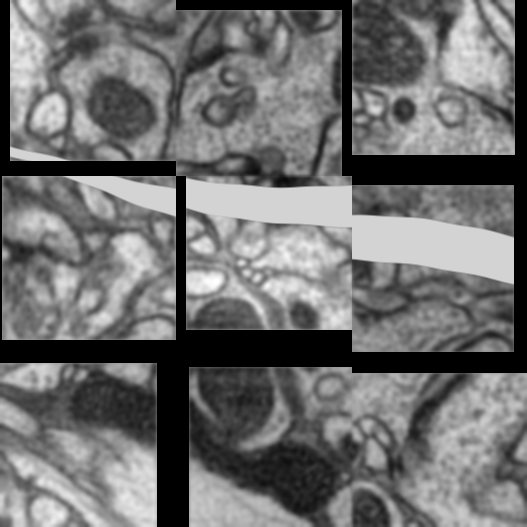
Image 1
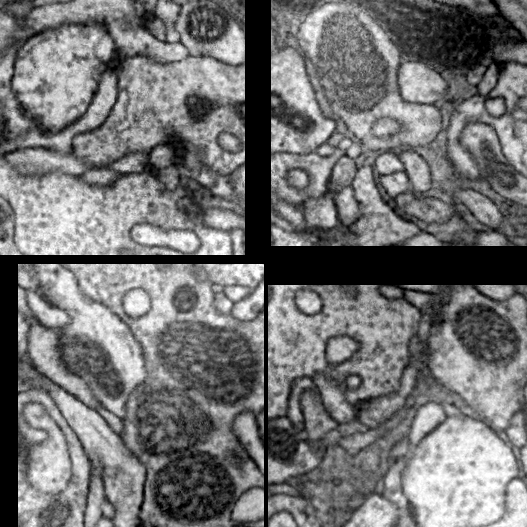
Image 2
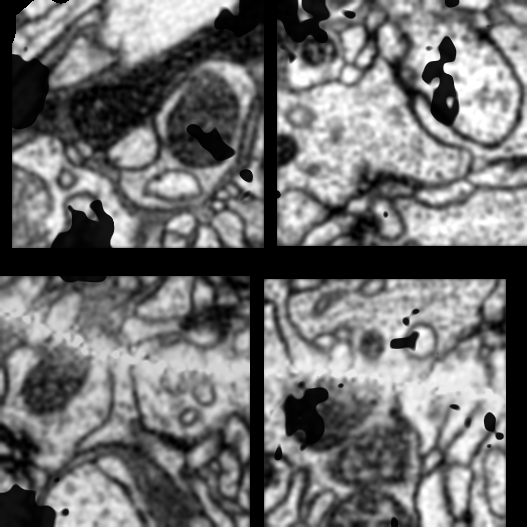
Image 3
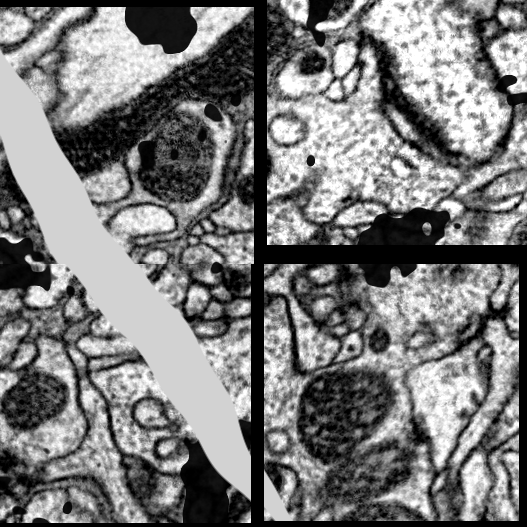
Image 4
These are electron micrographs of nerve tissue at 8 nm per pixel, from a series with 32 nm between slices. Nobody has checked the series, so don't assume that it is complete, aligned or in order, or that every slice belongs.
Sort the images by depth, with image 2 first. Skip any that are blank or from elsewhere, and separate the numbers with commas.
2, 3, 1, 4

